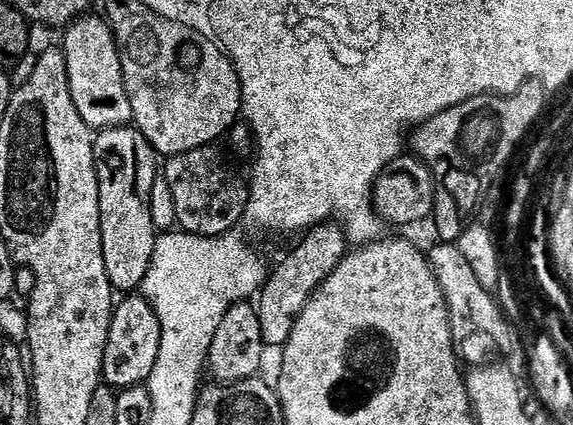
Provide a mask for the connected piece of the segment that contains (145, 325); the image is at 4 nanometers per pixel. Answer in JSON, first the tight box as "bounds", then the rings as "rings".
{"bounds":[103,294,161,389],"rings":[[[133,294],[114,307],[111,315],[109,340],[103,358],[104,383],[112,389],[127,389],[140,386],[153,372],[160,351],[161,328],[156,313],[142,295]]]}

